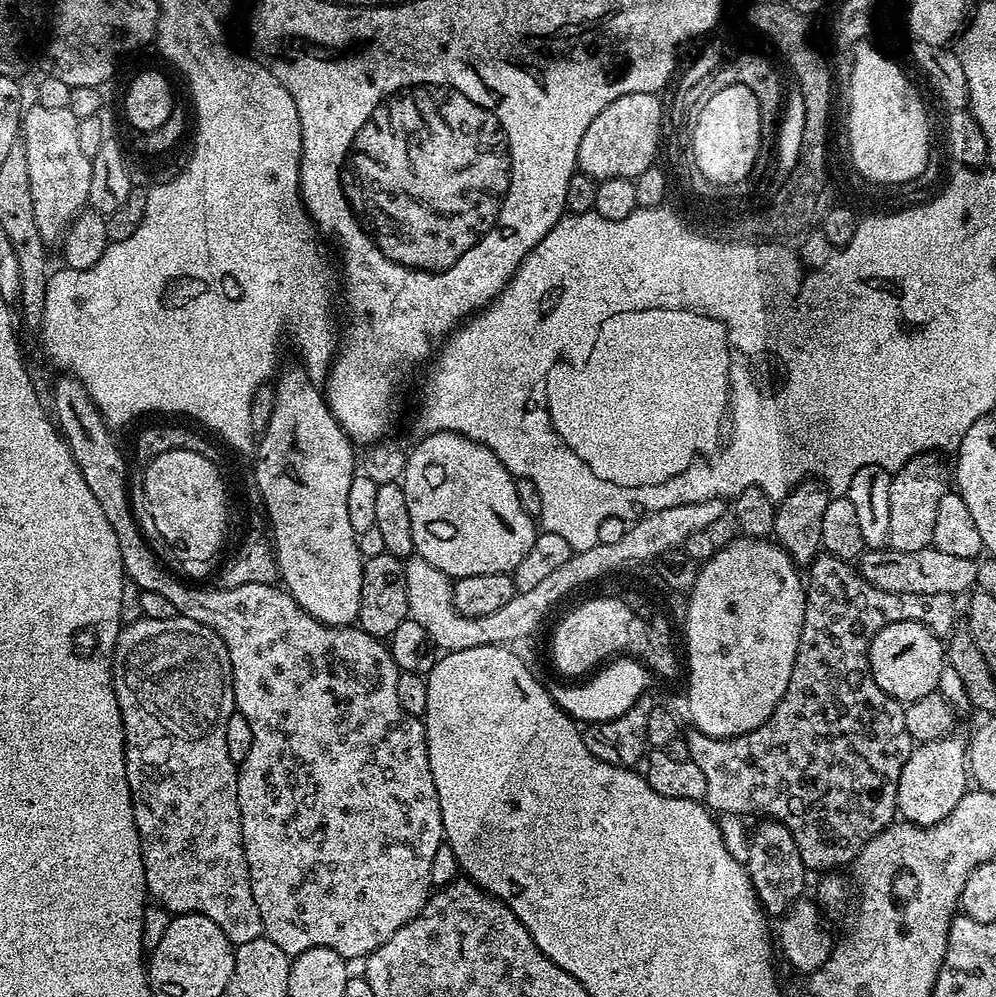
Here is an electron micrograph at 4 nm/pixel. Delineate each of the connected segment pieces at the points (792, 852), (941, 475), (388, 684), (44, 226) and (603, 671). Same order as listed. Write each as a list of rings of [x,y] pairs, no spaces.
[[[761,819],[756,829],[751,829],[748,837],[748,856],[746,867],[748,881],[760,899],[760,907],[772,918],[780,918],[796,900],[805,895],[804,875],[806,869],[798,854],[798,846],[794,842],[792,832],[778,820]]]
[[[939,451],[920,452],[910,458],[897,472],[892,473],[890,482],[890,538],[888,548],[894,552],[922,550],[932,544],[932,535],[938,522],[938,506],[942,498],[949,495],[950,464],[943,460]]]
[[[179,579],[176,583],[176,592],[168,592],[172,596],[172,602],[176,607],[177,613],[185,620],[197,620],[206,628],[211,628],[220,636],[226,650],[228,651],[228,666],[230,669],[230,696],[234,701],[235,711],[241,712],[250,722],[250,754],[246,754],[244,761],[238,765],[236,777],[238,778],[238,806],[240,807],[240,825],[242,826],[242,842],[244,843],[244,853],[248,863],[248,873],[250,874],[250,890],[254,894],[254,902],[258,902],[258,914],[262,914],[262,926],[264,927],[264,936],[268,937],[270,942],[274,942],[291,958],[298,954],[310,950],[311,948],[329,948],[344,957],[345,960],[352,962],[354,958],[363,958],[368,953],[373,952],[382,942],[386,942],[402,926],[406,926],[419,914],[424,908],[425,902],[430,895],[430,866],[434,862],[434,854],[438,854],[438,846],[444,840],[444,823],[442,822],[442,810],[438,806],[438,790],[434,790],[434,774],[430,774],[430,758],[428,757],[428,735],[424,733],[424,721],[419,716],[406,714],[402,706],[398,706],[398,678],[400,669],[396,667],[394,658],[387,643],[381,642],[376,637],[366,634],[358,626],[333,626],[323,624],[321,620],[316,620],[302,608],[302,606],[293,598],[291,592],[276,584],[243,584],[233,588],[194,588],[187,583],[183,588],[180,585],[185,582]]]
[[[37,102],[31,106],[23,109],[19,139],[30,170],[34,221],[44,243],[52,246],[55,240],[57,243],[63,237],[77,213],[88,204],[92,161],[82,154],[78,146],[81,121],[68,108],[50,110]]]
[[[616,658],[601,667],[594,675],[585,679],[580,685],[566,686],[565,681],[549,683],[548,689],[552,700],[574,720],[589,724],[612,720],[625,713],[630,705],[649,691],[651,671],[634,658]]]

